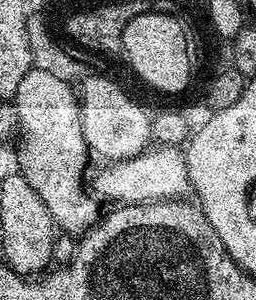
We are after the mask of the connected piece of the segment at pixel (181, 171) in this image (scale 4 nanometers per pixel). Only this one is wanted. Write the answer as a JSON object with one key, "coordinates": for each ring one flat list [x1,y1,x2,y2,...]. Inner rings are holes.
{"coordinates":[[158,144,140,156,103,166,106,167,94,178,94,186,92,182,92,190,99,199,107,198,110,204,182,200,191,193,186,155,177,146]]}

